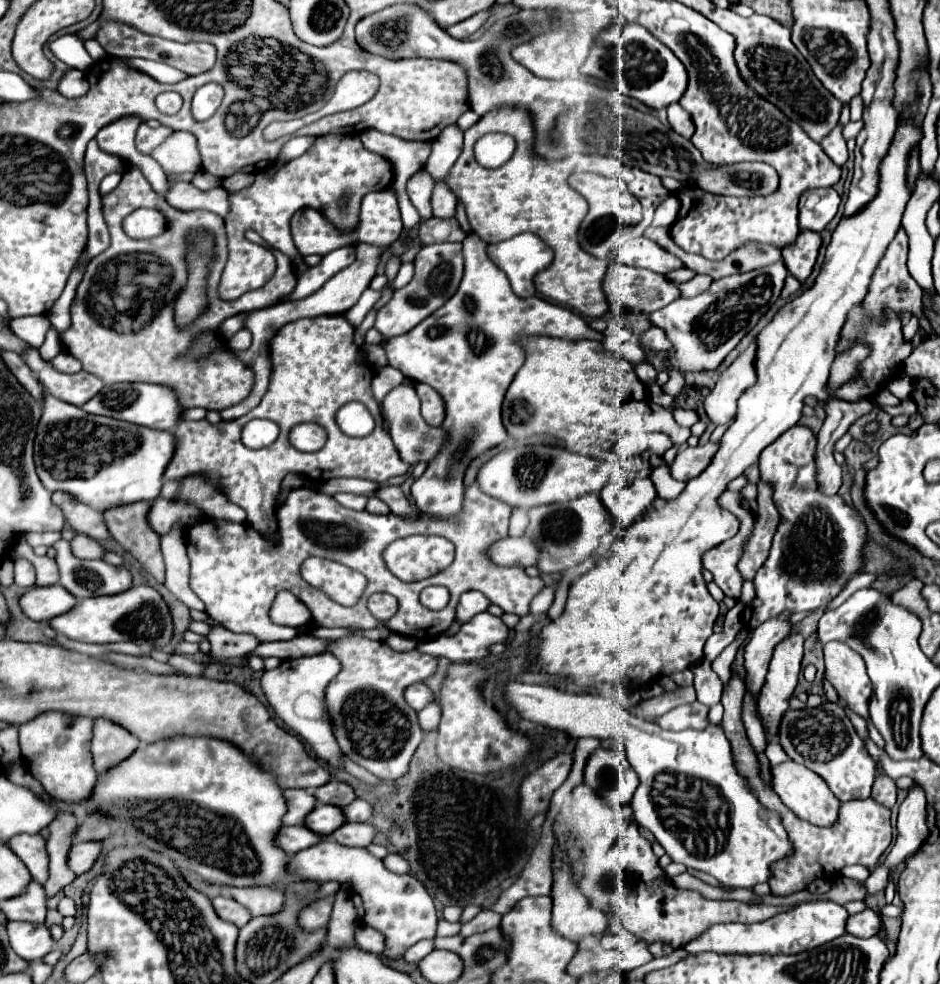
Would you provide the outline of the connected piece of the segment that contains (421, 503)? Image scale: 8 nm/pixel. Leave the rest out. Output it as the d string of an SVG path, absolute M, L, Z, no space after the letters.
M469 233L463 241L465 271L453 299L439 307L439 311L433 311L409 333L385 343L391 367L399 369L411 381L431 385L445 399L445 447L411 485L417 509L443 519L461 511L463 475L471 459L507 441L507 431L501 423L501 403L509 383L525 361L525 351L517 345L517 335L603 341L603 333L593 331L575 311L541 297L519 299L511 291L505 273L489 263L485 247L487 245L475 233Z

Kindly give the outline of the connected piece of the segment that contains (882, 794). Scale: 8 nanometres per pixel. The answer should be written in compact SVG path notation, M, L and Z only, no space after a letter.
M877 775L875 783L873 783L873 793L871 797L885 805L885 807L893 807L895 805L895 797L897 797L897 787L895 787L895 781L889 779L887 775Z

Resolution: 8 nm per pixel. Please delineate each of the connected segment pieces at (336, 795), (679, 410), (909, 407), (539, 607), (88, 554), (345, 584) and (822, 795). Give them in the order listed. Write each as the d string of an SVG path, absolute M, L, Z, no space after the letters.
M329 781L327 785L315 789L315 797L319 803L329 803L337 807L347 807L353 799L357 799L353 787L341 781Z
M673 407L673 417L679 425L685 425L685 427L691 427L693 423L697 423L697 413L693 409L683 409L683 407Z
M907 397L907 399L903 399L899 405L895 405L895 407L883 407L891 417L895 417L895 415L911 415L911 413L917 413L917 407L915 407L915 403Z
M545 587L533 601L531 601L531 615L545 615L553 603L553 595L555 595L555 587Z
M79 533L71 541L71 549L81 559L103 559L103 555L105 555L105 547L101 547L99 541L79 535Z
M319 557L303 561L301 577L339 605L355 605L367 587L367 579L359 571Z
M795 761L781 763L781 765L773 767L771 771L773 771L773 791L781 797L781 801L799 819L803 819L803 821L807 821L811 825L817 825L817 827L829 827L833 821L837 821L841 801L831 795L827 783L817 773L813 773L811 769L807 769L805 765L795 763Z

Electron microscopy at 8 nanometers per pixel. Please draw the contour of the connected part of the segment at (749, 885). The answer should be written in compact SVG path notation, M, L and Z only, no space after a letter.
M625 713L623 745L629 763L641 779L641 787L631 799L633 817L641 827L655 835L673 861L705 871L729 887L753 889L753 885L767 883L771 879L771 865L775 861L793 855L795 849L781 825L779 813L761 805L749 789L745 777L739 775L731 745L721 727L709 725L703 731L685 729L675 733L661 729L657 723L649 723Z

